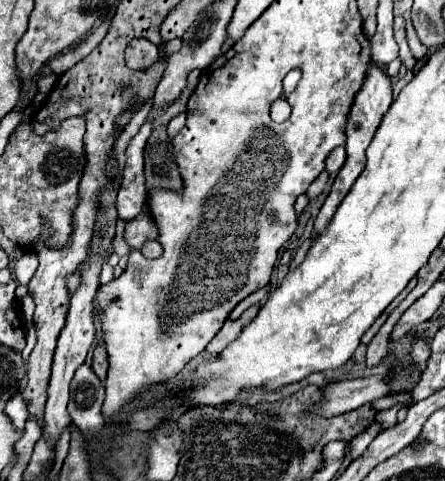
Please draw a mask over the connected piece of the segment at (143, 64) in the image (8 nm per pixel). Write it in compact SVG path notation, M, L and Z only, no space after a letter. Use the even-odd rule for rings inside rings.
M135 38L129 42L125 50L125 60L127 60L127 66L133 70L149 68L157 60L157 48L145 38Z

